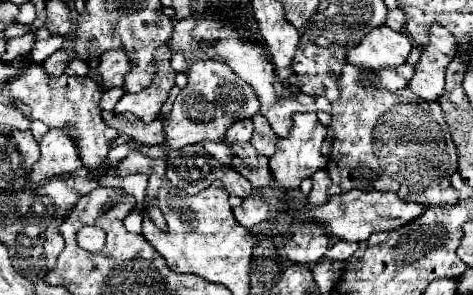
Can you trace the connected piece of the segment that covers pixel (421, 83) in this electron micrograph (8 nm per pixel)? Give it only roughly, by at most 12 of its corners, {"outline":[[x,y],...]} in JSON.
{"outline":[[432,23],[408,89],[426,101],[442,95],[454,59],[450,31]]}

